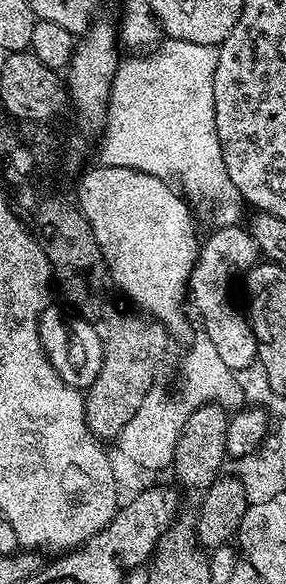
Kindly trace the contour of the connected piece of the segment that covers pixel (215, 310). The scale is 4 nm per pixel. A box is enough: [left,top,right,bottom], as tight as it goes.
[187,223,259,371]

